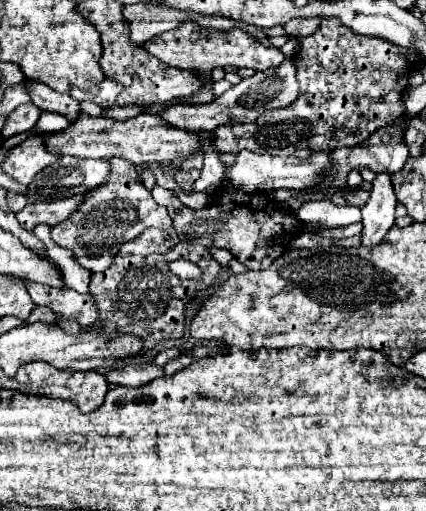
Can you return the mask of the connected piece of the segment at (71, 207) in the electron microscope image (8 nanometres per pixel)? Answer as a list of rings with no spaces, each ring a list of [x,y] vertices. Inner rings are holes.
[[[82,193],[82,195],[76,195],[76,197],[62,199],[62,201],[26,205],[26,207],[18,213],[18,221],[24,221],[28,231],[30,231],[36,223],[46,223],[46,225],[54,227],[54,225],[70,219],[72,213],[76,213],[78,207],[86,201],[86,197],[88,197],[88,193]]]

